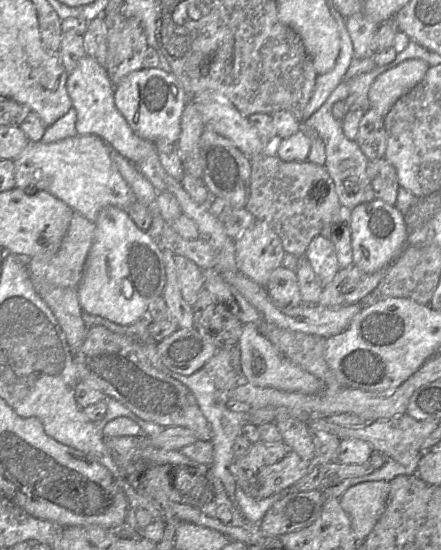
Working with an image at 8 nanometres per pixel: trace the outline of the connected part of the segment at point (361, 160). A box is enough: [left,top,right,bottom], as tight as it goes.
[301,80,374,209]

